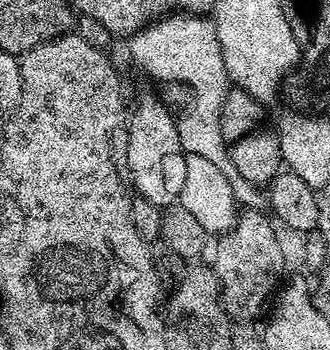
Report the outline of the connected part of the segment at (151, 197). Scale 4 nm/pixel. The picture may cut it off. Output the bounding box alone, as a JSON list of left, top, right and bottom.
[127,96,188,210]

